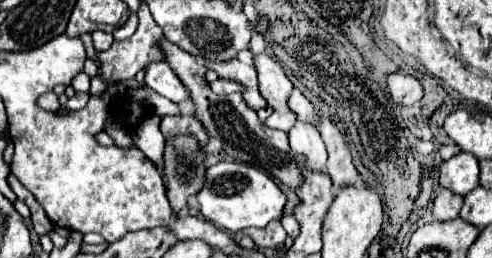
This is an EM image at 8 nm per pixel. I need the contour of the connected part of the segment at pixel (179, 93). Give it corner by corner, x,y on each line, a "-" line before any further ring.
166,61
150,63
150,67
144,67
144,87
154,89
156,93
174,103
188,99
186,87
180,83
180,79
174,75

